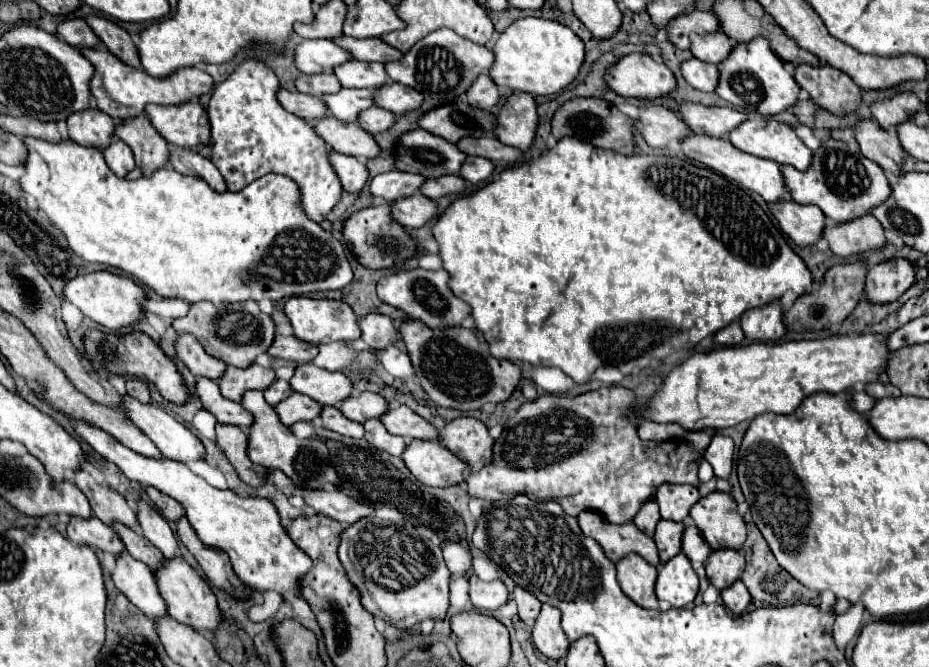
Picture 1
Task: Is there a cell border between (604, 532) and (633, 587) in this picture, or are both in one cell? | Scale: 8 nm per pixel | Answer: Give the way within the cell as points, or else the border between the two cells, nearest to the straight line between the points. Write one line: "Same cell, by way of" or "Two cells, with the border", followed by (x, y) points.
Two cells, with the border (615, 564), (622, 557), (628, 556), (628, 553), (635, 553), (648, 561), (650, 565), (659, 567)

